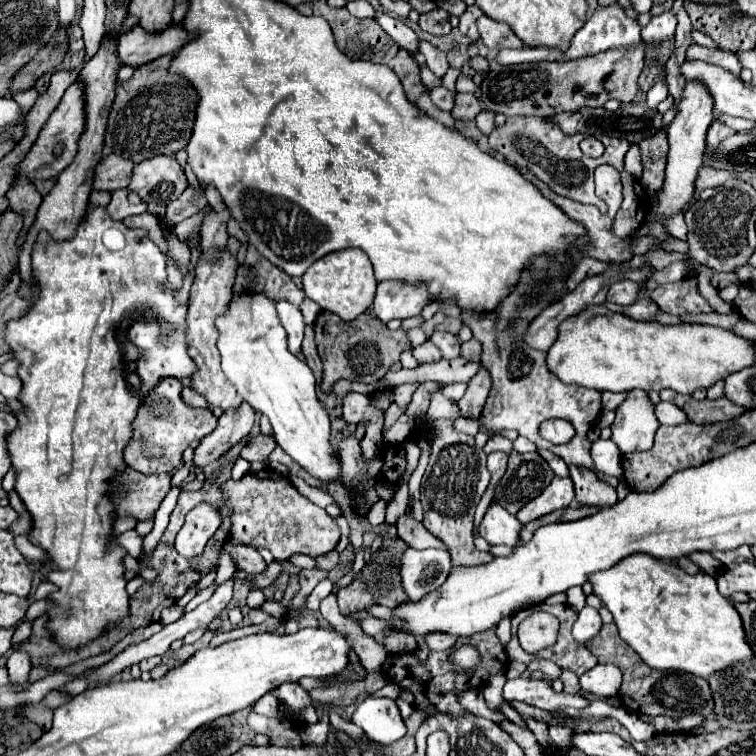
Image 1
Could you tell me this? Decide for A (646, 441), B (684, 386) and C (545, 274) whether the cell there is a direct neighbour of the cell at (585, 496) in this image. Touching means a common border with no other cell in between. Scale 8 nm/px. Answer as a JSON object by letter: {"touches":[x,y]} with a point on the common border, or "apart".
{"A":"apart","B":"apart","C":{"touches":[583,467]}}

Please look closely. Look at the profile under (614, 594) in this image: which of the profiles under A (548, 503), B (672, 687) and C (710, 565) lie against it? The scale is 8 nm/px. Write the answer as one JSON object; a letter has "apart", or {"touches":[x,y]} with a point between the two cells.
{"A":"apart","B":{"touches":[649,665]},"C":{"touches":[708,574]}}

